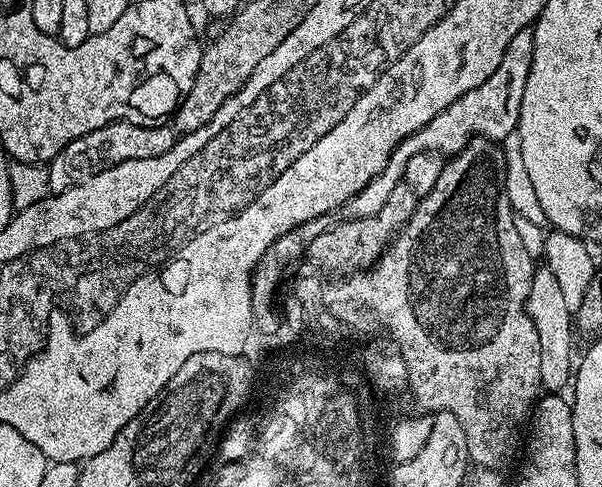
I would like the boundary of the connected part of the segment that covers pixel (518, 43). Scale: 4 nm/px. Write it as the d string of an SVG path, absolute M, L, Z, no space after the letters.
M530 28L517 31L513 35L509 47L505 47L505 55L501 55L501 63L497 63L497 71L481 83L481 87L473 87L457 103L449 103L441 115L429 119L425 127L421 127L413 135L409 135L393 151L389 163L385 163L382 171L357 195L349 198L345 204L334 210L336 222L365 219L369 215L377 215L381 207L385 207L389 195L393 195L393 187L401 184L405 175L405 163L418 153L438 153L454 155L464 149L475 137L487 137L490 141L502 142L519 128L521 115L521 99L525 99L525 79L529 79L529 67L533 63L533 32Z

